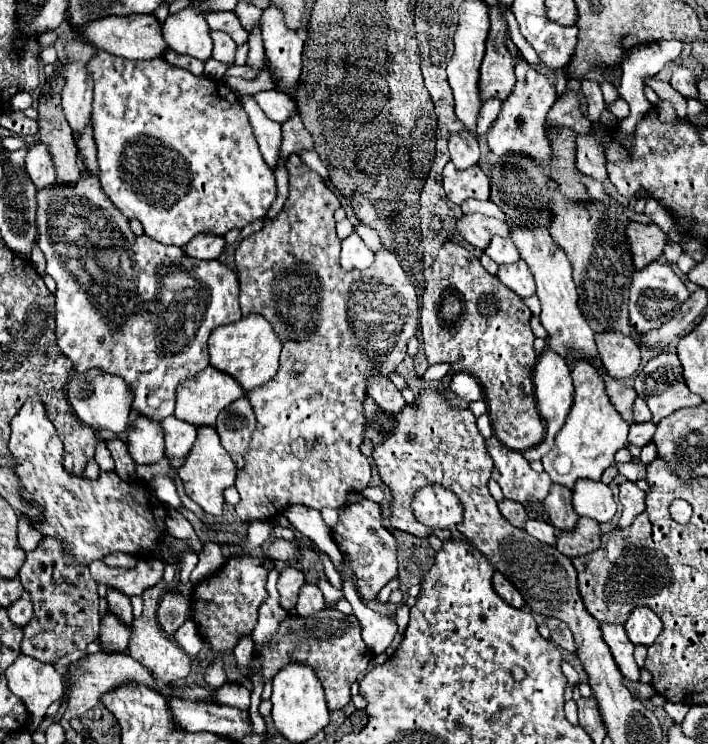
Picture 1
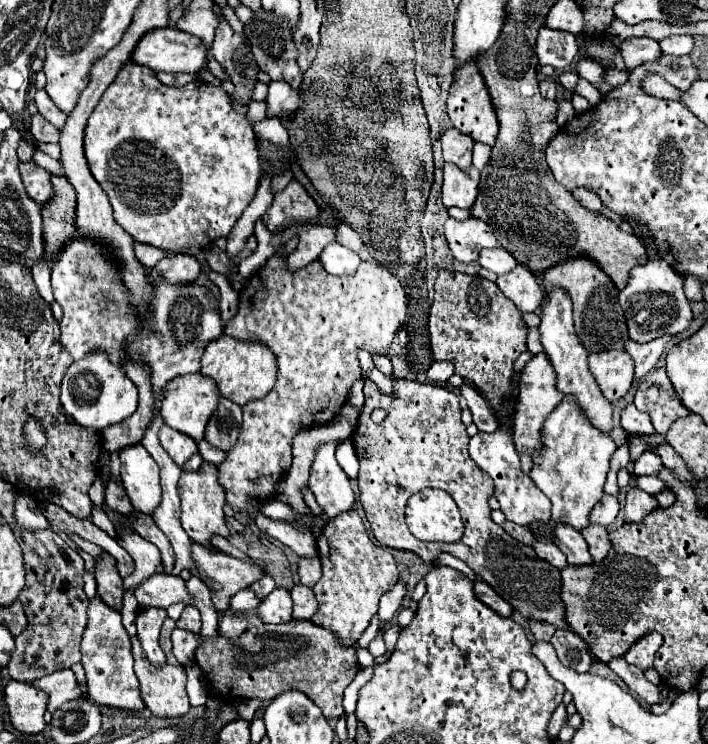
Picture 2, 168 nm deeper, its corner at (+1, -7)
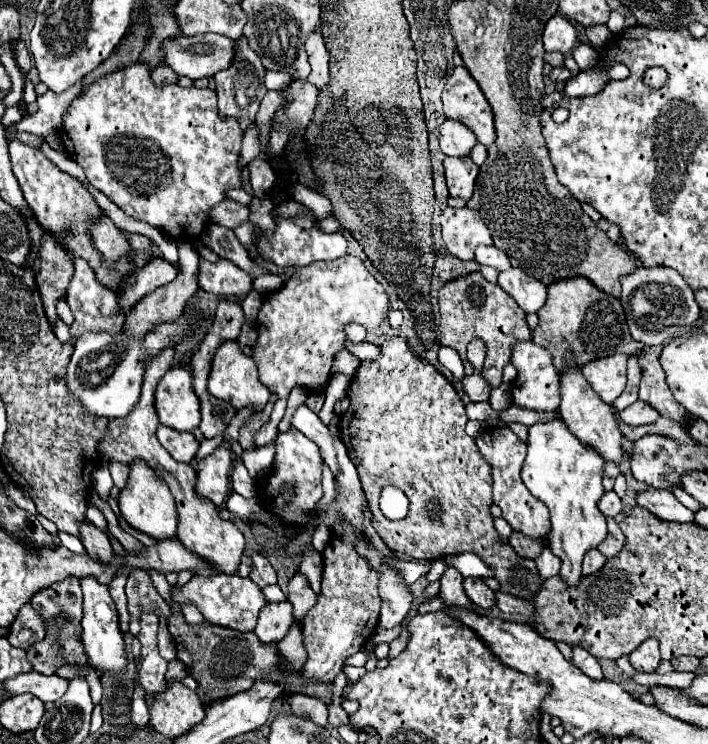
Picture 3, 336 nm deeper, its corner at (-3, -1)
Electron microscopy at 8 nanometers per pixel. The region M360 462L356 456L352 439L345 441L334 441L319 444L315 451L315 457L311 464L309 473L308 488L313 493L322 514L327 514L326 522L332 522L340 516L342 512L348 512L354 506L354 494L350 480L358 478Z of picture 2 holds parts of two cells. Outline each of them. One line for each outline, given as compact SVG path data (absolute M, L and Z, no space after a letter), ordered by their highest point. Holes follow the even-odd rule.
M352 439L340 441L336 449L336 460L339 466L343 468L345 474L350 480L358 478L360 471L360 462L356 456L355 447L352 444Z
M338 441L326 442L319 444L315 451L315 457L311 464L311 471L309 473L308 488L313 493L319 508L323 510L322 514L327 514L326 522L332 522L340 516L342 512L348 512L354 506L354 494L351 488L350 478L345 474L343 468L339 466L336 460L336 449Z

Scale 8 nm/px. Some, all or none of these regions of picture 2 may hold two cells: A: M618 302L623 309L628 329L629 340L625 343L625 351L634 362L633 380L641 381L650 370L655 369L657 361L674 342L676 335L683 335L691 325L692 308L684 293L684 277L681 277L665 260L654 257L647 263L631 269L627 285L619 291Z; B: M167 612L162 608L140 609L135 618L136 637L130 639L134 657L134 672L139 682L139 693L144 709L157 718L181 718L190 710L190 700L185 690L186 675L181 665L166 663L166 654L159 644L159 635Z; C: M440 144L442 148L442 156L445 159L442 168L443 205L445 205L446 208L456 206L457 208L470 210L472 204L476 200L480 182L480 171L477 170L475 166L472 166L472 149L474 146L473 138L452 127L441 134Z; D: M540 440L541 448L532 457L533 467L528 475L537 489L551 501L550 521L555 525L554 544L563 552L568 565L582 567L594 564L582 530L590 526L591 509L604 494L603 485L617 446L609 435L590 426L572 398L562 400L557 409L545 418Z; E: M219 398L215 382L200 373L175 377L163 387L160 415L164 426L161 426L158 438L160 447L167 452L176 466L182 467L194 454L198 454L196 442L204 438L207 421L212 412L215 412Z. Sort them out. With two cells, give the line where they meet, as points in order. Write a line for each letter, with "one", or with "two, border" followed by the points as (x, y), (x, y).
A: two, border (674, 337), (668, 334), (661, 335), (645, 343), (638, 343), (633, 339), (629, 339)
B: two, border (136, 636), (144, 657), (153, 666), (159, 667), (165, 663)
C: two, border (445, 162), (449, 161), (462, 168), (471, 166)
D: two, border (555, 526), (570, 526), (581, 532)
E: two, border (164, 425), (176, 431), (181, 431), (195, 442)

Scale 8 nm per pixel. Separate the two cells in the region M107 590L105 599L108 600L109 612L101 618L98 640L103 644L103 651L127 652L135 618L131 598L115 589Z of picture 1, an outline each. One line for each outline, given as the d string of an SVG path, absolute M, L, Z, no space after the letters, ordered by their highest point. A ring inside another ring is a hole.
M107 589L105 599L108 600L108 610L111 616L117 617L118 620L128 628L131 628L135 615L133 614L133 607L131 598L124 593L116 592L115 589Z
M109 612L101 618L98 640L103 644L103 651L127 652L131 637L131 628L120 622L117 617Z

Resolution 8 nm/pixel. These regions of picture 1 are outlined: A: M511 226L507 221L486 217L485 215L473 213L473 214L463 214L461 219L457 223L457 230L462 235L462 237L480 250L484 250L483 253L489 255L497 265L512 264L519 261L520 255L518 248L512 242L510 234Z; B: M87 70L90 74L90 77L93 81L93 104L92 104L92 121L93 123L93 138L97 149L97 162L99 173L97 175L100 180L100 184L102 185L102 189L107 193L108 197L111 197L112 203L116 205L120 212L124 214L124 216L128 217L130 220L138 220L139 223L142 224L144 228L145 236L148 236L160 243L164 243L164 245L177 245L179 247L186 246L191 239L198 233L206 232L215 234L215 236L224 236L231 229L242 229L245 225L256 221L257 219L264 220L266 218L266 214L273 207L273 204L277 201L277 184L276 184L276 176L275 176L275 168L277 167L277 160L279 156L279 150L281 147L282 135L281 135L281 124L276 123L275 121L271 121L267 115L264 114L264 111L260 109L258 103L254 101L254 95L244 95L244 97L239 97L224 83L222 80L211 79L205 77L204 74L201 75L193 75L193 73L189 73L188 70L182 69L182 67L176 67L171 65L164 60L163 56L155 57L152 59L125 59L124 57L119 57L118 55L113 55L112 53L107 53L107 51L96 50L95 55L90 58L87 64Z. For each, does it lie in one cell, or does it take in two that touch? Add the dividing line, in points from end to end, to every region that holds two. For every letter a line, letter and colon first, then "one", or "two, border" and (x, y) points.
A: two, border (509, 236), (495, 235), (484, 250)
B: two, border (239, 97), (238, 101), (247, 116), (248, 124), (252, 129), (263, 159), (274, 169)

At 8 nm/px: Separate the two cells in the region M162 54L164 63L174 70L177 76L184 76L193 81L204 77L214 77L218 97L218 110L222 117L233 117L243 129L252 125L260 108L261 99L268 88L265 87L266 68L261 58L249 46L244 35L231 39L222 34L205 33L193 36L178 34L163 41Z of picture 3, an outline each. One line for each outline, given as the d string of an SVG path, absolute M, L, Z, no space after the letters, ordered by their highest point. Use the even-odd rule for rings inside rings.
M182 33L163 41L162 54L164 63L170 66L177 76L188 76L193 81L204 77L215 77L220 70L227 69L234 59L234 39L216 33L193 36L184 36Z
M244 35L234 39L234 59L227 69L215 74L216 93L218 97L218 110L222 117L233 117L240 122L243 129L252 125L260 108L261 99L265 97L268 88L265 87L266 68L261 58L249 46Z

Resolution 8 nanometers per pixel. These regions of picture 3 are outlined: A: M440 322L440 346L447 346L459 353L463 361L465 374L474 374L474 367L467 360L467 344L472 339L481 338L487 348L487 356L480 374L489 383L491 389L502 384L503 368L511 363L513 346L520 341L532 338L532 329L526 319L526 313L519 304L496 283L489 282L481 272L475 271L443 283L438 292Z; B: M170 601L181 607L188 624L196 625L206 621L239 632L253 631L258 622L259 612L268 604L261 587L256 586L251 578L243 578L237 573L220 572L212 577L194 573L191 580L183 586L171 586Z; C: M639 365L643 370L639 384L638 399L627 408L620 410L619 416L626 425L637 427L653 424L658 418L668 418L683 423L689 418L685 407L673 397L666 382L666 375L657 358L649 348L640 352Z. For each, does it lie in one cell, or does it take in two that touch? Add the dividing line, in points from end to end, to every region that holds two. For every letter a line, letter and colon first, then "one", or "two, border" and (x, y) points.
A: one
B: two, border (181, 607), (186, 604), (193, 605), (205, 620)
C: two, border (638, 399), (646, 401), (660, 416)

